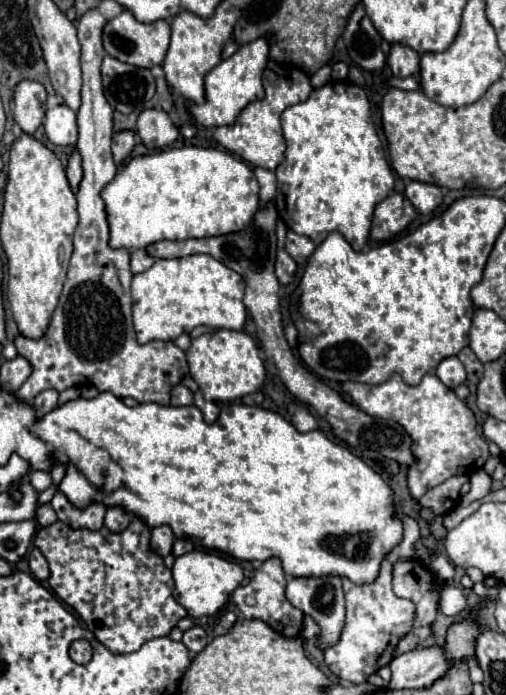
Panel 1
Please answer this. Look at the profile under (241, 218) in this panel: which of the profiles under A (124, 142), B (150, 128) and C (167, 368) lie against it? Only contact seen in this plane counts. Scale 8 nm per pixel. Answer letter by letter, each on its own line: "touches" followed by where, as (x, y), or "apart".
A: touches (125, 161)
B: touches (162, 149)
C: touches (107, 215)

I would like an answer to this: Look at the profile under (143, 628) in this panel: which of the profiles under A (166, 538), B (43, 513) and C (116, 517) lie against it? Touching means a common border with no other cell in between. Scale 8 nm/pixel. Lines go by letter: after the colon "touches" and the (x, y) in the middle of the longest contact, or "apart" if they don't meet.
A: touches (151, 547)
B: touches (49, 525)
C: touches (121, 531)

